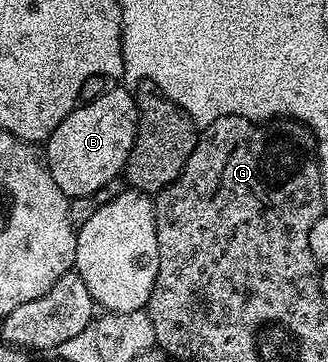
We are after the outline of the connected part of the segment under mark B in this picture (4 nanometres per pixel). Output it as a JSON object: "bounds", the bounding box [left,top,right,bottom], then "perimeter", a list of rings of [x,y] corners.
{"bounds":[45,88,137,199],"perimeter":[[[130,88],[107,89],[96,95],[92,101],[84,100],[74,111],[65,115],[61,123],[47,136],[45,160],[53,183],[61,187],[68,199],[91,197],[101,187],[112,184],[115,176],[122,174],[127,167],[129,151],[137,135],[137,107],[135,94]]]}

